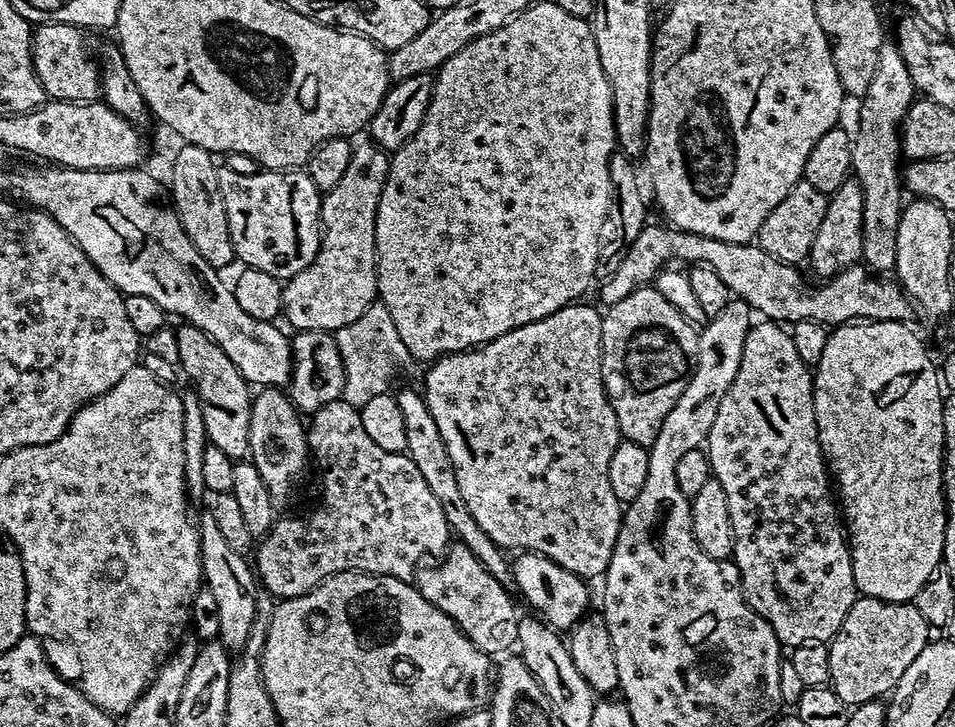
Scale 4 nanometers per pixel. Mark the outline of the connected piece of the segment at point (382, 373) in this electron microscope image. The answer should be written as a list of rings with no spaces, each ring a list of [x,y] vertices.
[[[383,302],[373,304],[366,314],[362,314],[362,318],[350,326],[342,326],[334,335],[347,370],[342,398],[355,408],[361,409],[366,402],[370,402],[370,398],[389,391],[388,383],[395,378],[396,371],[410,363],[408,348],[402,342],[391,310]]]

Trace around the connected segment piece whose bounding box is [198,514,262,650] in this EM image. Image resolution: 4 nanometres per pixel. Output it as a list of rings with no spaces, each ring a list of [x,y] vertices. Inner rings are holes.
[[[208,514],[205,520],[199,521],[200,554],[204,562],[204,580],[207,587],[213,592],[218,604],[220,634],[219,639],[230,650],[243,649],[249,639],[251,630],[256,622],[259,602],[262,599],[262,588],[258,577],[245,553],[234,550],[230,542],[222,536],[218,522]]]

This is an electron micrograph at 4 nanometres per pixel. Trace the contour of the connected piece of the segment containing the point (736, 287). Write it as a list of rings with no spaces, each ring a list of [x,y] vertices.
[[[649,222],[645,224],[638,238],[632,244],[627,245],[626,251],[628,253],[625,254],[624,261],[621,262],[616,273],[600,288],[600,296],[608,303],[608,306],[615,306],[634,290],[651,285],[665,266],[671,265],[673,262],[680,262],[676,260],[685,260],[685,265],[688,266],[693,264],[710,266],[718,274],[718,278],[722,278],[722,282],[726,282],[728,291],[733,297],[747,301],[759,315],[760,312],[764,315],[761,317],[772,322],[787,322],[789,325],[795,326],[799,320],[816,320],[825,326],[839,326],[861,320],[907,321],[908,315],[912,312],[912,304],[914,308],[913,297],[905,291],[898,279],[887,280],[889,278],[887,275],[877,274],[873,269],[860,262],[853,264],[852,267],[844,268],[834,276],[827,277],[815,288],[814,285],[804,281],[803,274],[799,272],[801,269],[797,265],[789,264],[779,256],[772,255],[765,248],[761,248],[759,243],[722,242],[718,238],[699,236],[697,232],[682,232],[671,226],[663,227],[659,228],[655,222]]]

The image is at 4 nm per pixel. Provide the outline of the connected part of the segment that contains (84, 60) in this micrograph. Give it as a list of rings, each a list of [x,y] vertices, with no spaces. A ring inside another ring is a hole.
[[[42,24],[32,35],[32,64],[36,67],[38,78],[42,82],[45,93],[54,100],[70,102],[96,102],[102,96],[102,68],[92,57],[92,48],[88,45],[85,29],[76,28],[73,24]]]

